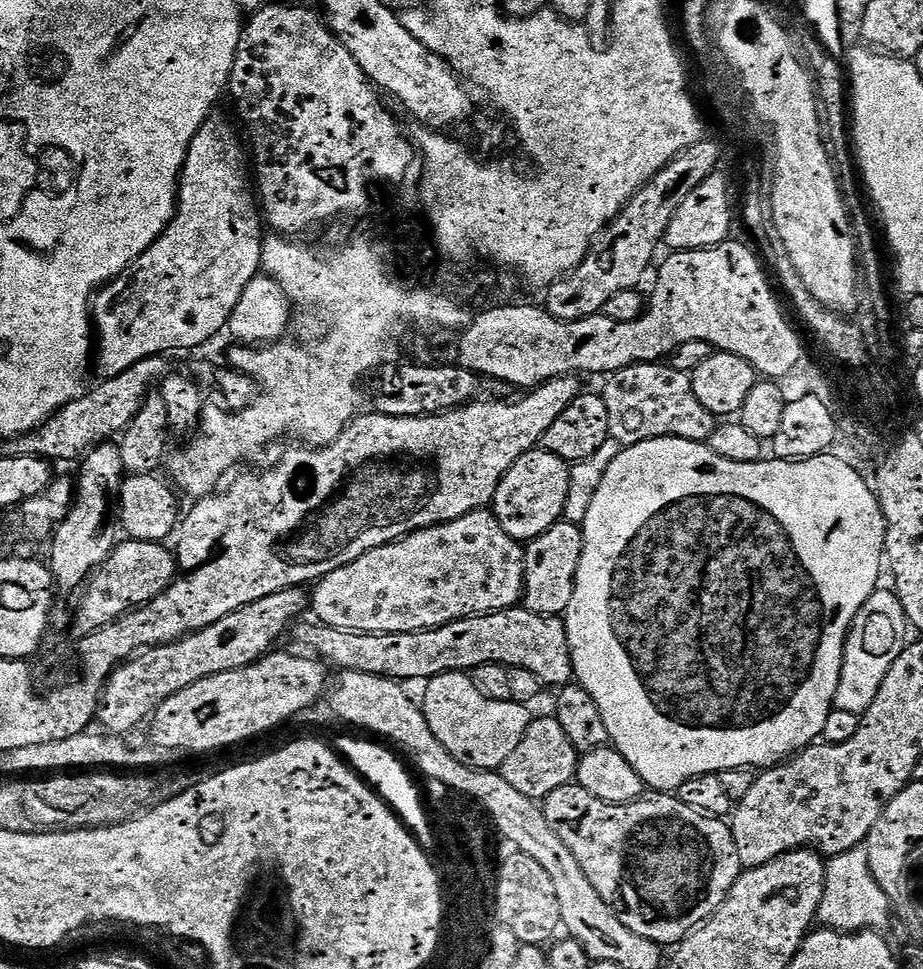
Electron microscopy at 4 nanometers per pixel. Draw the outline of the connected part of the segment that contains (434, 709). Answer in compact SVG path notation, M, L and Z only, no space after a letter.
M467 671L443 672L433 676L423 685L423 688L422 709L430 730L458 762L468 764L471 768L499 769L500 764L506 762L506 758L510 758L514 746L518 746L522 734L526 734L534 719L533 713L528 713L529 705L517 704L511 699L492 699L472 680Z

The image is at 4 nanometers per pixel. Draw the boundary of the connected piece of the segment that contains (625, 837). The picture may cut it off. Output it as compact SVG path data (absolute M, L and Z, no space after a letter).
M573 782L558 786L558 790L543 800L542 807L546 822L556 825L558 838L562 838L570 854L578 858L582 874L590 878L590 886L598 890L602 902L618 914L622 926L661 946L679 944L689 932L703 924L713 911L714 902L727 896L742 871L740 857L732 843L731 827L723 819L690 807L676 794L648 790L628 804L611 804L594 798L590 790Z

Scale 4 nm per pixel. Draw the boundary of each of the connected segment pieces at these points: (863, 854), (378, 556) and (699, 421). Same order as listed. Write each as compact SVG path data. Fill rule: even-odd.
M864 846L851 848L831 857L824 870L824 893L816 915L825 929L837 932L882 930L889 915L890 903L883 888L871 874L867 850Z
M476 508L473 512L462 514L445 524L431 524L429 528L420 528L409 536L395 540L389 544L378 546L366 554L362 554L350 564L343 564L341 568L335 568L333 572L327 572L315 581L310 592L310 608L316 611L315 619L326 627L341 628L347 632L381 632L387 636L404 636L408 632L421 632L427 628L440 628L455 620L461 620L467 616L489 616L491 612L501 612L507 608L517 607L524 595L524 548L521 541L510 538L506 530L498 522L495 512L488 508Z
M671 363L632 364L628 368L611 373L607 380L608 385L602 389L602 395L606 402L608 434L611 439L616 440L622 446L663 436L677 436L683 440L704 442L707 441L708 435L716 429L717 417L712 416L710 410L706 410L706 406L702 406L702 402L698 402L698 398L694 394L691 375Z

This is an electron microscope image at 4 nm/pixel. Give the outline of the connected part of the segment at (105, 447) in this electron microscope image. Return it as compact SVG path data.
M119 443L99 444L83 457L80 466L80 481L77 479L74 484L72 506L64 521L57 524L56 531L50 537L52 579L55 587L64 592L72 592L76 587L79 589L100 564L106 562L106 558L118 543L114 513L120 499L120 485L126 479Z

